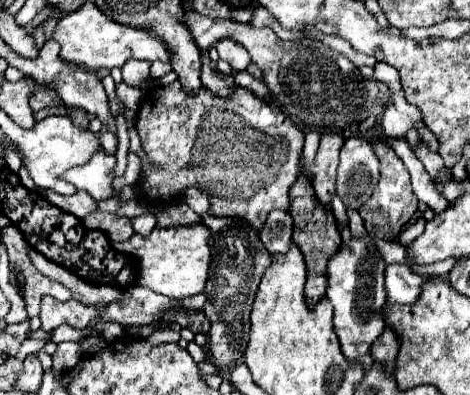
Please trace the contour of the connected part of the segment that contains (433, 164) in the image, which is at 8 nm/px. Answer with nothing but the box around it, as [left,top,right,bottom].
[417,145,443,179]

